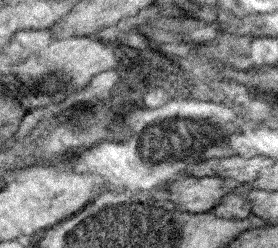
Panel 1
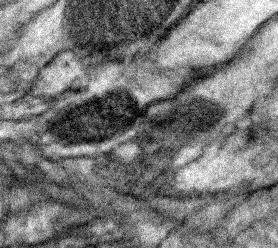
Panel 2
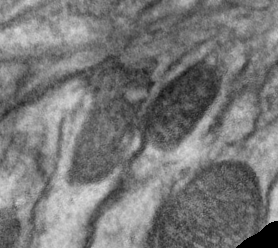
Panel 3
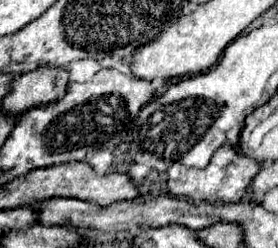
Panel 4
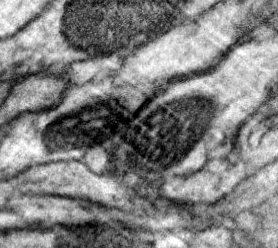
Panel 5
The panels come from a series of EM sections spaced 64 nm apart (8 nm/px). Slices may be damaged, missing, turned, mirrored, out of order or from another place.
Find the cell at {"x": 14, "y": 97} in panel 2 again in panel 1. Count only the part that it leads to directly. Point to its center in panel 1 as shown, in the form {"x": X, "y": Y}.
{"x": 232, "y": 205}

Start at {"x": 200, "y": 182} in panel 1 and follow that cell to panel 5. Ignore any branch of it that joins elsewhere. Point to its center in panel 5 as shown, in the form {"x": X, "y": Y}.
{"x": 38, "y": 93}

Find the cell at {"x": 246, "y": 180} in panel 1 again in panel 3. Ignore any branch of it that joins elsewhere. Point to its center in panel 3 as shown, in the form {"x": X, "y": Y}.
{"x": 253, "y": 72}

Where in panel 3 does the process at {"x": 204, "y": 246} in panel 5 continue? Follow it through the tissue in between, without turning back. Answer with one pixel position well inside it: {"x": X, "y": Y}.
{"x": 9, "y": 77}

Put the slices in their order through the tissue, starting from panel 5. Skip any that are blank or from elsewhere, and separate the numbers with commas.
5, 4, 3, 2, 1

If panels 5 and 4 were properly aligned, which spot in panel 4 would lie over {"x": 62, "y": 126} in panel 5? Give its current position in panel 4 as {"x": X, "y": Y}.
{"x": 62, "y": 125}

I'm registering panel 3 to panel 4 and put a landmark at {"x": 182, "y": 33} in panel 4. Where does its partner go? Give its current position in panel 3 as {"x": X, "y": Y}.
{"x": 140, "y": 225}

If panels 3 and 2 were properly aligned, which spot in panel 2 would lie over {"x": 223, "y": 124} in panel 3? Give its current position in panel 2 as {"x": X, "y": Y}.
{"x": 64, "y": 88}

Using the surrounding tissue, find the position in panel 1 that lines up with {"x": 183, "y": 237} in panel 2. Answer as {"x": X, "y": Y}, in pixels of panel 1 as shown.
{"x": 122, "y": 4}

